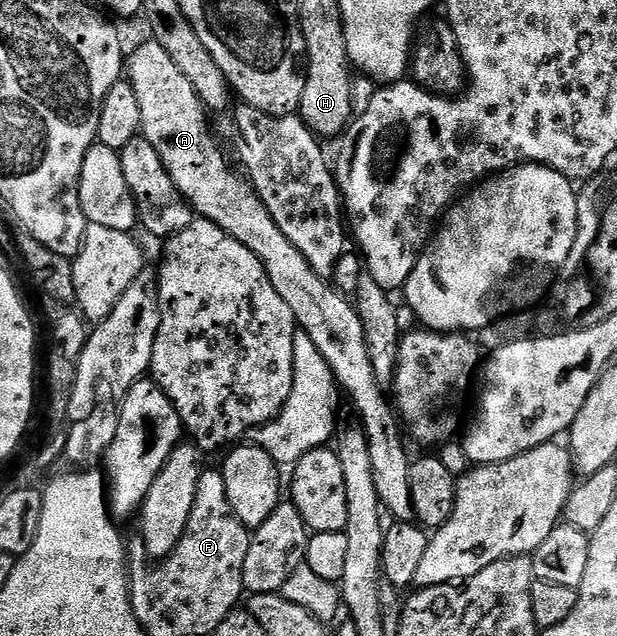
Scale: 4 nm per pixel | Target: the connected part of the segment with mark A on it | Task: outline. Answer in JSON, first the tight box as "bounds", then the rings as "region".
{"bounds":[127,40,414,521],"region":[[[146,40],[133,55],[131,53],[128,55],[127,80],[135,88],[135,96],[139,99],[139,112],[143,115],[141,134],[151,144],[155,144],[155,150],[159,152],[177,191],[193,207],[194,215],[219,224],[223,232],[235,236],[239,244],[251,248],[251,252],[259,256],[271,284],[275,284],[275,292],[279,292],[287,308],[291,308],[300,333],[311,336],[311,342],[319,348],[319,352],[323,352],[323,358],[327,360],[344,397],[346,394],[353,401],[353,406],[357,409],[358,416],[361,417],[359,425],[367,436],[367,452],[371,452],[371,472],[375,472],[375,488],[379,492],[382,507],[388,513],[390,510],[396,521],[414,521],[413,505],[411,504],[411,472],[409,471],[411,457],[409,458],[408,452],[405,451],[407,438],[403,433],[403,426],[399,421],[396,409],[391,405],[390,399],[389,402],[385,399],[385,394],[381,391],[380,384],[377,383],[380,382],[379,375],[375,372],[375,368],[371,368],[371,356],[367,356],[367,336],[363,336],[363,320],[359,320],[356,305],[336,286],[318,276],[315,268],[307,264],[303,252],[299,252],[299,248],[295,248],[295,244],[291,244],[291,240],[287,240],[287,236],[279,232],[279,224],[275,224],[271,212],[267,212],[263,200],[259,200],[248,177],[240,173],[237,175],[229,167],[229,162],[225,159],[225,150],[217,143],[217,138],[213,135],[212,128],[209,127],[210,115],[205,105],[199,100],[195,88],[191,88],[191,80],[187,80],[183,72],[179,72],[175,60],[171,60],[171,56],[163,52],[158,42]]]}

